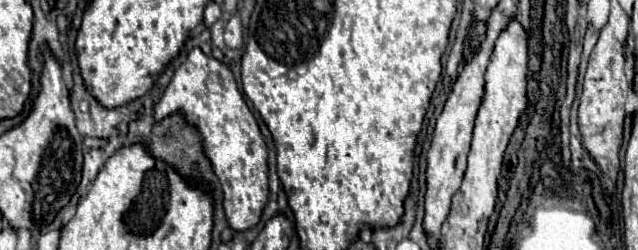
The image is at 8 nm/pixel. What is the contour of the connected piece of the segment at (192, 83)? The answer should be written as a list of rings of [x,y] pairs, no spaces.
[[[199,47],[189,51],[187,61],[175,71],[169,87],[155,107],[155,117],[161,121],[165,115],[183,109],[187,119],[197,125],[205,137],[205,153],[213,163],[213,171],[223,187],[223,207],[229,225],[235,231],[247,231],[261,219],[269,197],[267,183],[267,145],[259,131],[257,119],[249,111],[243,95],[237,89],[233,73],[217,59],[205,55]]]

